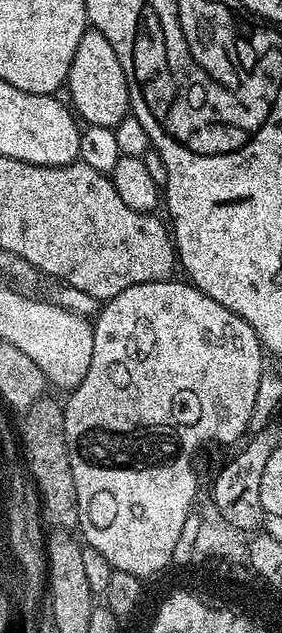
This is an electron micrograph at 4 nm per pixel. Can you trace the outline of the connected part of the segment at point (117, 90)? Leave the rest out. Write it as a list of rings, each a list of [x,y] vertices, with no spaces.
[[[93,27],[87,28],[80,39],[70,68],[69,89],[70,97],[74,100],[73,112],[87,126],[99,125],[114,129],[130,113],[130,92],[126,86],[126,76],[116,59],[116,51],[112,51],[112,43],[104,39],[100,30]]]

